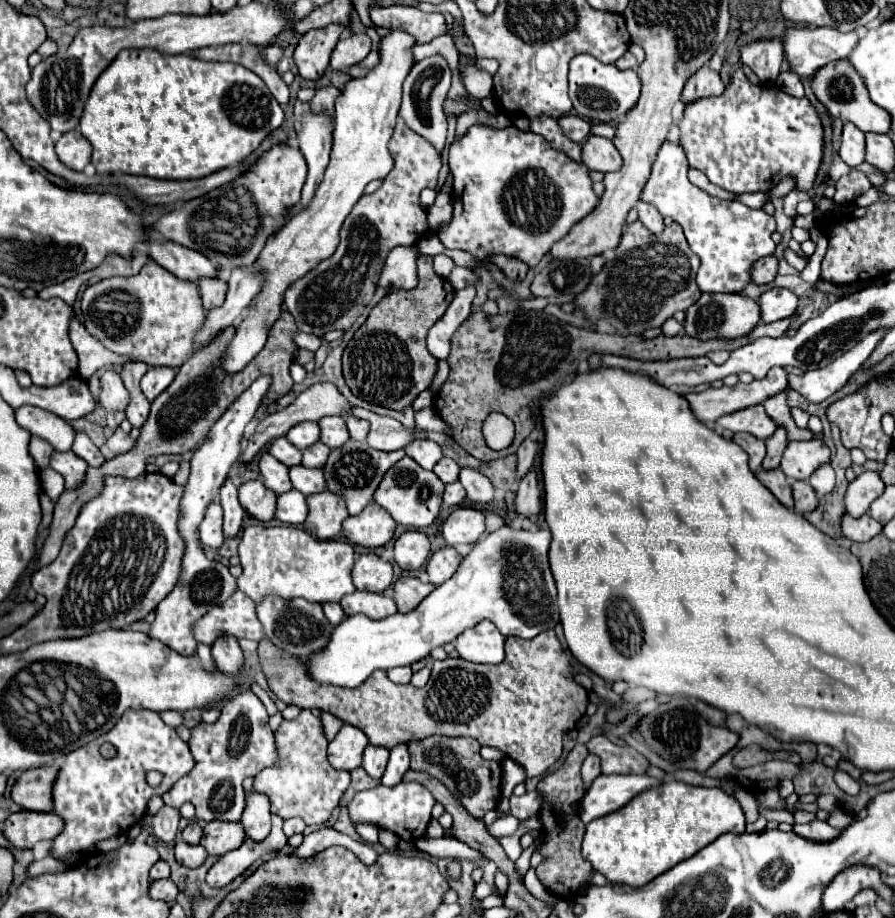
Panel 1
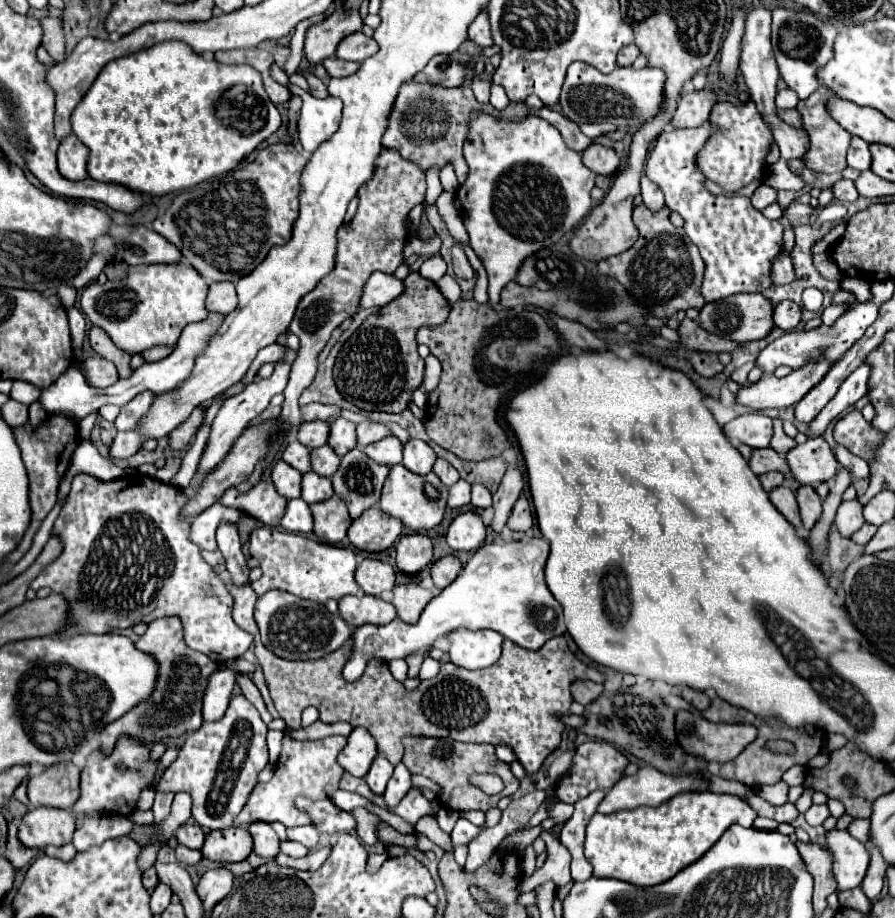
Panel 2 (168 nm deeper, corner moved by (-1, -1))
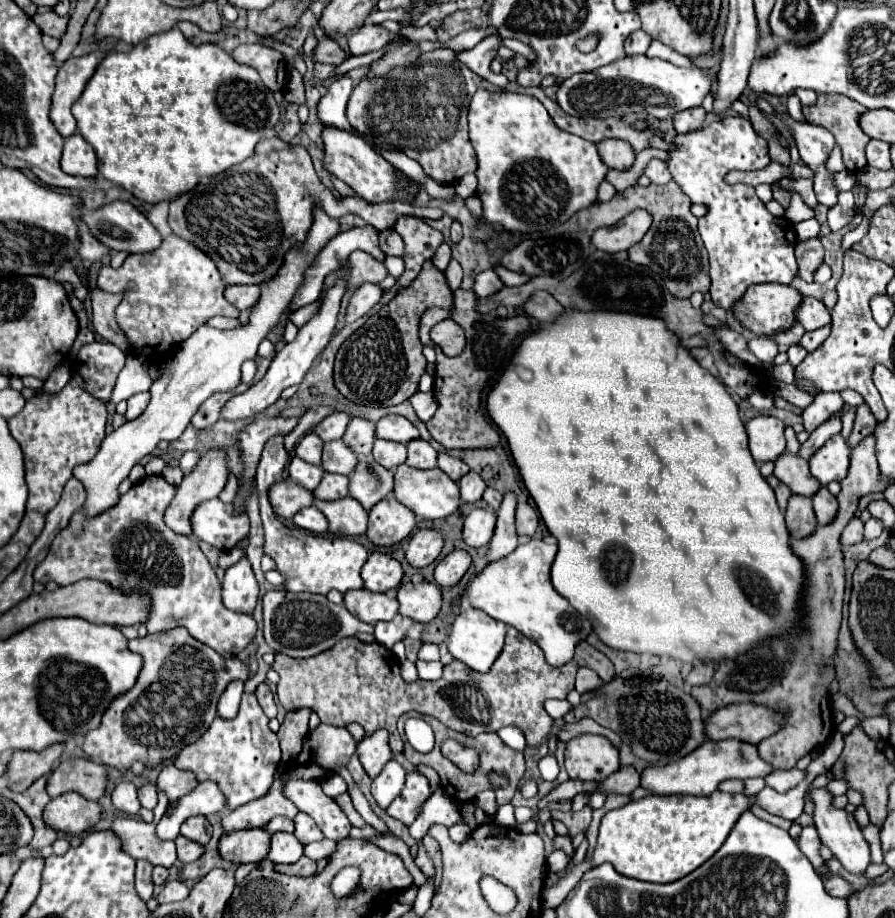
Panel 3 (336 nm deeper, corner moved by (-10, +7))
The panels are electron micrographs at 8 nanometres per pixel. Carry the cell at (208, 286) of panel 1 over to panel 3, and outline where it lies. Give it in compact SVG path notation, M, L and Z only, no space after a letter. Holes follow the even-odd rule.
M227 286L225 298L237 308L237 310L249 310L259 300L261 288L259 286Z

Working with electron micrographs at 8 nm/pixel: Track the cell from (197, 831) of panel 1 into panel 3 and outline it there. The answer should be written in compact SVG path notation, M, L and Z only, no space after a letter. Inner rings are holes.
M191 816L181 826L181 836L189 838L197 844L203 844L203 846L209 842L211 832L213 832L213 828L211 828L211 824L207 822L205 816Z

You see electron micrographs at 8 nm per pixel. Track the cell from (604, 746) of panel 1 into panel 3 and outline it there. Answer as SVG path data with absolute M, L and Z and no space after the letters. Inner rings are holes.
M581 734L567 742L565 770L569 778L605 780L619 770L619 750L601 734Z

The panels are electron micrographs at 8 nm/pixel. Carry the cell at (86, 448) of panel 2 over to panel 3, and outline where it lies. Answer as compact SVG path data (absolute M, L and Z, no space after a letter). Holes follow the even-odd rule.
M129 354L125 368L119 372L119 378L117 378L117 384L113 390L113 398L109 402L119 404L121 400L127 400L129 396L133 396L141 390L149 390L153 380L149 378L147 368L149 368L149 364L145 362L145 358Z

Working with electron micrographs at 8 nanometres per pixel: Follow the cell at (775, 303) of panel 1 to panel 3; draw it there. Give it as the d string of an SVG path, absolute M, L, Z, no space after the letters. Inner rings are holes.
M803 298L799 310L797 310L797 322L805 328L805 330L817 330L823 328L827 324L831 324L831 314L825 308L825 304L817 298Z

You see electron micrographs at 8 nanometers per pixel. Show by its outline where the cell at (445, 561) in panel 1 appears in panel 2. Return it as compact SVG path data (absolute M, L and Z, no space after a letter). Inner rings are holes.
M444 556L430 566L430 576L438 588L446 588L452 584L462 570L462 562L456 556Z

